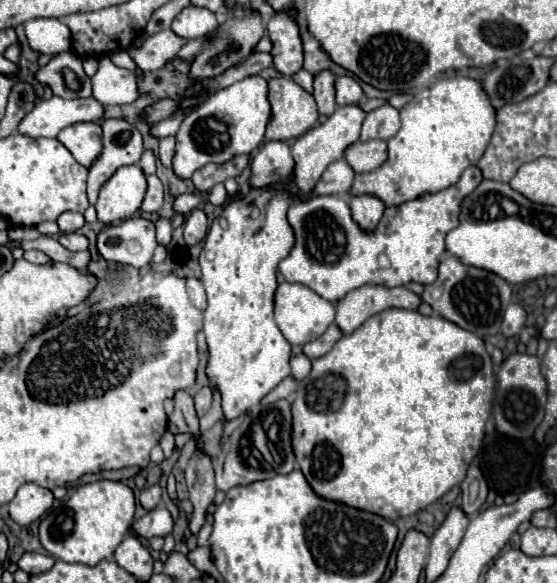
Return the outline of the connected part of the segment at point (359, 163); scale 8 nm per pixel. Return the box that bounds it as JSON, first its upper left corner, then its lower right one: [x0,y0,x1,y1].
[344,140,386,172]

